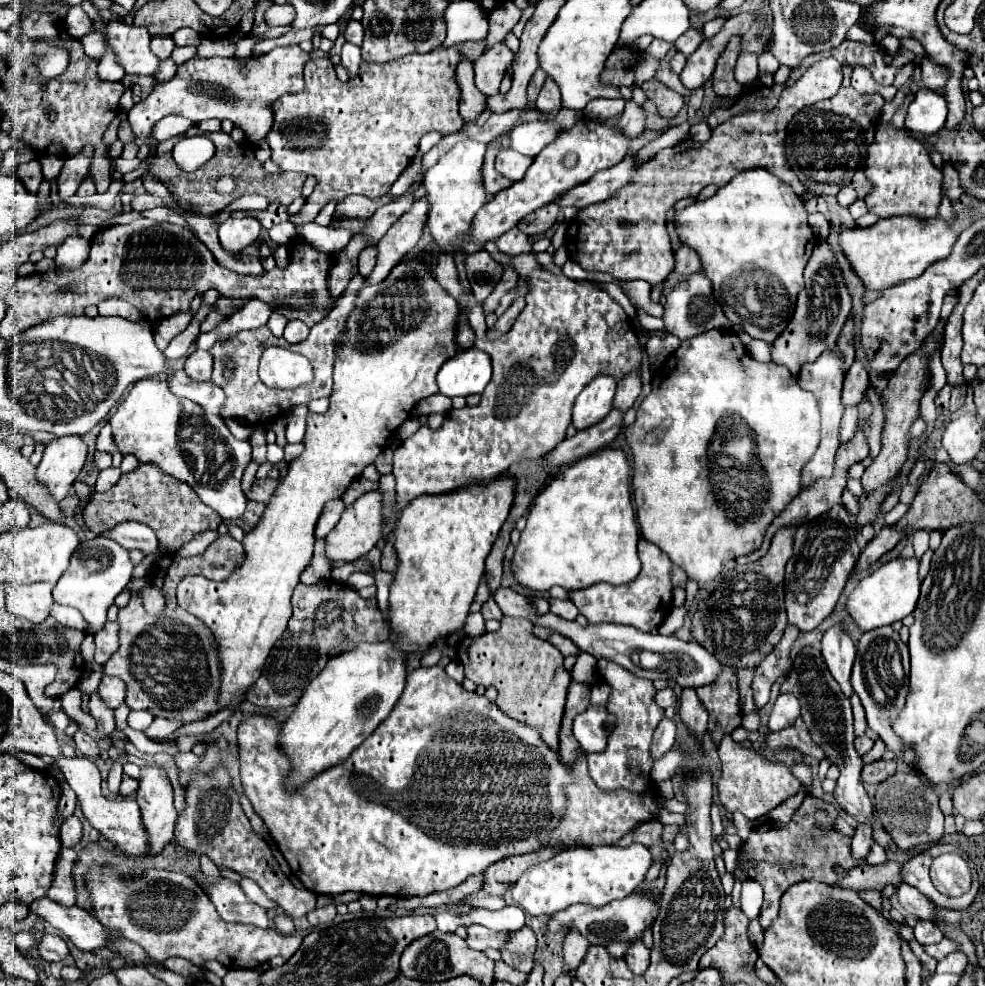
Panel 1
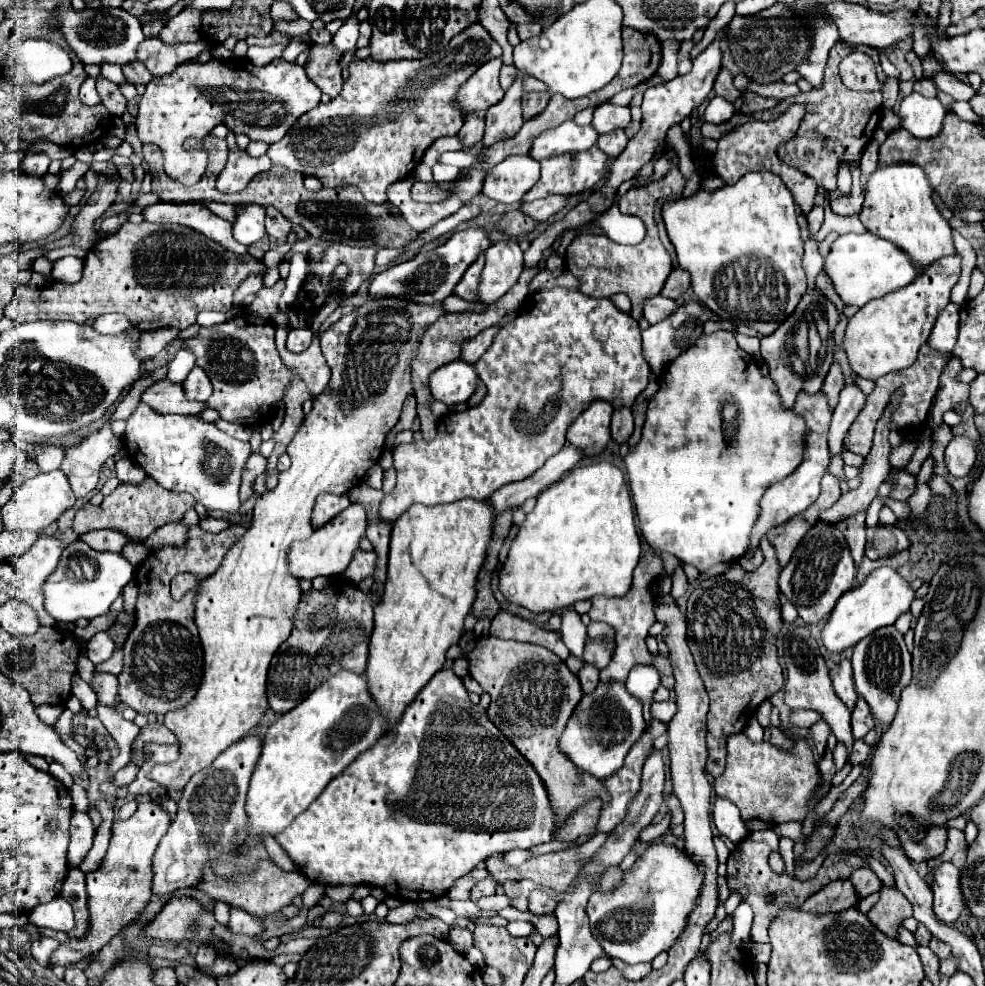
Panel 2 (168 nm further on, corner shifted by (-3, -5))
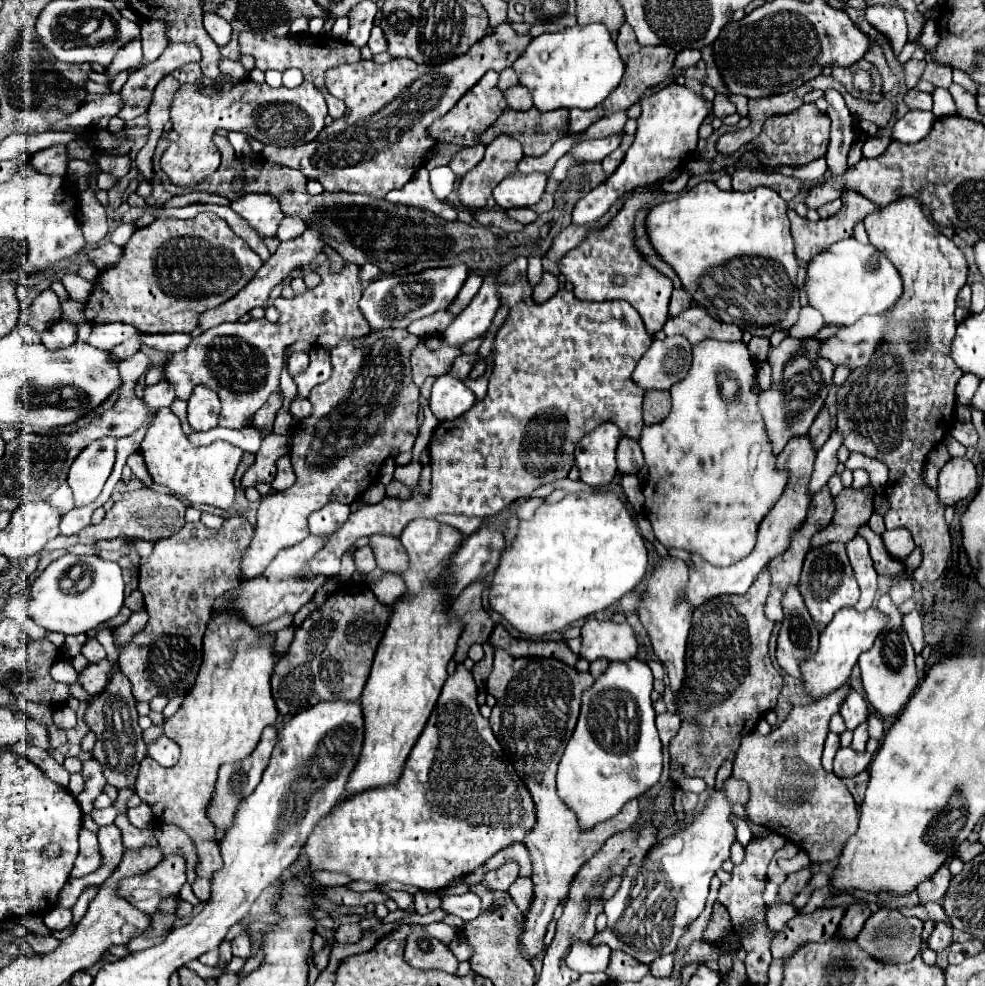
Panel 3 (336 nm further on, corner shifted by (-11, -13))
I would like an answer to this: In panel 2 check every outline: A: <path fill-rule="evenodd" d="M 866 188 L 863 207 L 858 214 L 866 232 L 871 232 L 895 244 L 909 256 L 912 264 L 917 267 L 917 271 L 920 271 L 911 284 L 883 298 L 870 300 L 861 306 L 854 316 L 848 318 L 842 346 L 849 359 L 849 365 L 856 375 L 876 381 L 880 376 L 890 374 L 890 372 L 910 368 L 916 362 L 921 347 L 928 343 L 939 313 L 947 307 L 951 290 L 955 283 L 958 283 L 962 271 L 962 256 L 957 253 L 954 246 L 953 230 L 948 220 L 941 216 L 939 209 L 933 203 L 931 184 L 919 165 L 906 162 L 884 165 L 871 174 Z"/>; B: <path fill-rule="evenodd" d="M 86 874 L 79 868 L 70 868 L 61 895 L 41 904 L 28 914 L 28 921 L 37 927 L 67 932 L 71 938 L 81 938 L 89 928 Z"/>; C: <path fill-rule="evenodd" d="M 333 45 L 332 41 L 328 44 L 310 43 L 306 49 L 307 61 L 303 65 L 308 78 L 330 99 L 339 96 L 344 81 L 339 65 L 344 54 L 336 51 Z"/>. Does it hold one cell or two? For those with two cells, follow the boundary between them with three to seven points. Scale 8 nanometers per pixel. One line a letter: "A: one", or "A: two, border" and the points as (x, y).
A: two, border (957, 253), (940, 256), (920, 272)
B: two, border (60, 897), (72, 908), (74, 925), (67, 932)
C: one

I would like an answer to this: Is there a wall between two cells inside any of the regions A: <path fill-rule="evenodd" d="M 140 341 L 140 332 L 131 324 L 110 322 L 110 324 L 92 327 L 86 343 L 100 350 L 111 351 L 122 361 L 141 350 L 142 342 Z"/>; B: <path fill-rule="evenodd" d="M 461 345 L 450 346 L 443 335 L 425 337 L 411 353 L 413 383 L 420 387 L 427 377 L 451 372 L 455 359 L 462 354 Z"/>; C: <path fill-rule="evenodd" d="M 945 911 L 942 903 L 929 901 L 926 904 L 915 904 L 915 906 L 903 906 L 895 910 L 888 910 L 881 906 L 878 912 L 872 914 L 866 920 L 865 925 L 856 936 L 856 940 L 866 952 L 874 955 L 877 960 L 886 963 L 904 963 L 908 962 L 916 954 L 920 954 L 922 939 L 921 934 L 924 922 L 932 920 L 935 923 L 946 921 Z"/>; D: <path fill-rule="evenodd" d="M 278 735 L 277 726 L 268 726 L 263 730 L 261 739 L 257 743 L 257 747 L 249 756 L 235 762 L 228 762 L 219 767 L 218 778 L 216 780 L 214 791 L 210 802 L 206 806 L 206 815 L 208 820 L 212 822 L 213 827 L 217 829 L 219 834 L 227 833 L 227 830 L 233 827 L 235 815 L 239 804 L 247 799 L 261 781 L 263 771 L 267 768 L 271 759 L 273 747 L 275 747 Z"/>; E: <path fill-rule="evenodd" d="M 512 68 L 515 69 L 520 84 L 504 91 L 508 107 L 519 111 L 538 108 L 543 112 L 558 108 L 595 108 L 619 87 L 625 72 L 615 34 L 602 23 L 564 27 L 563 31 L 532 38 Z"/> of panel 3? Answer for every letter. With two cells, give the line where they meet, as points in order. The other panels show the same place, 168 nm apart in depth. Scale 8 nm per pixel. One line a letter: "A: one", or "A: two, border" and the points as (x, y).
A: two, border (139, 337), (137, 335), (129, 337), (121, 341), (111, 351)
B: one
C: two, border (897, 910), (909, 916), (915, 916), (923, 923)
D: one
E: two, border (520, 84), (522, 83), (530, 92), (534, 107)

